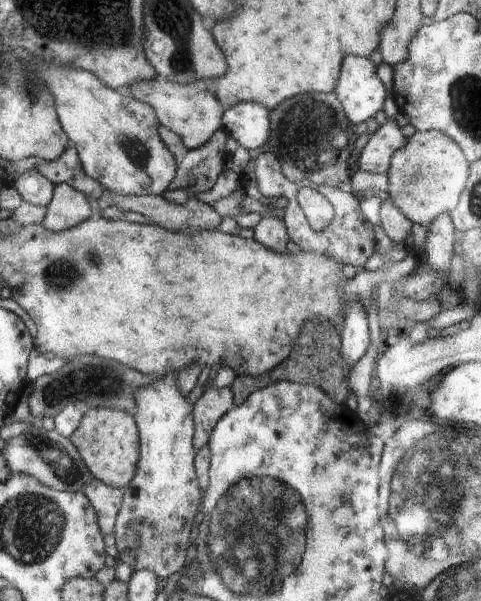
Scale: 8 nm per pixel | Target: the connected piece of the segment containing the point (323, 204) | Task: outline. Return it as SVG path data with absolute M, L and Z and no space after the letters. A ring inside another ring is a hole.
M302 187L297 192L297 201L314 230L324 230L330 226L334 218L334 210L323 194L310 187Z

